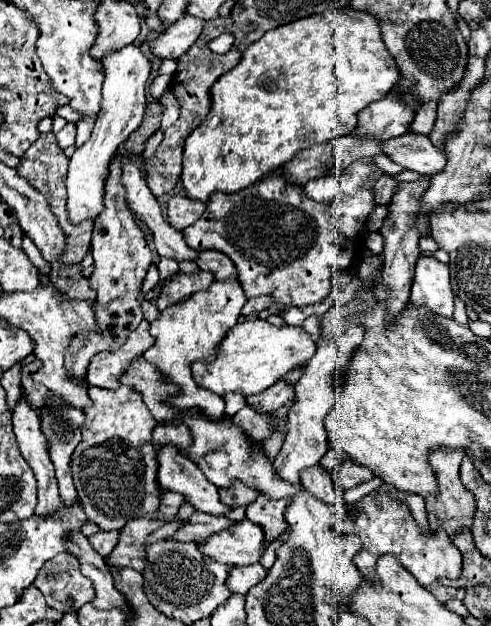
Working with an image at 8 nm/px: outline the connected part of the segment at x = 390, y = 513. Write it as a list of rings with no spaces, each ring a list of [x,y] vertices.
[[[388,494],[380,496],[364,496],[352,506],[354,516],[346,518],[338,530],[344,534],[356,534],[362,540],[362,550],[356,554],[354,562],[358,570],[364,574],[368,582],[376,582],[376,560],[384,554],[394,556],[412,576],[416,576],[418,584],[428,588],[440,578],[457,579],[462,571],[462,554],[452,546],[446,534],[430,534],[424,536],[418,524],[414,522],[408,506],[390,498]]]

